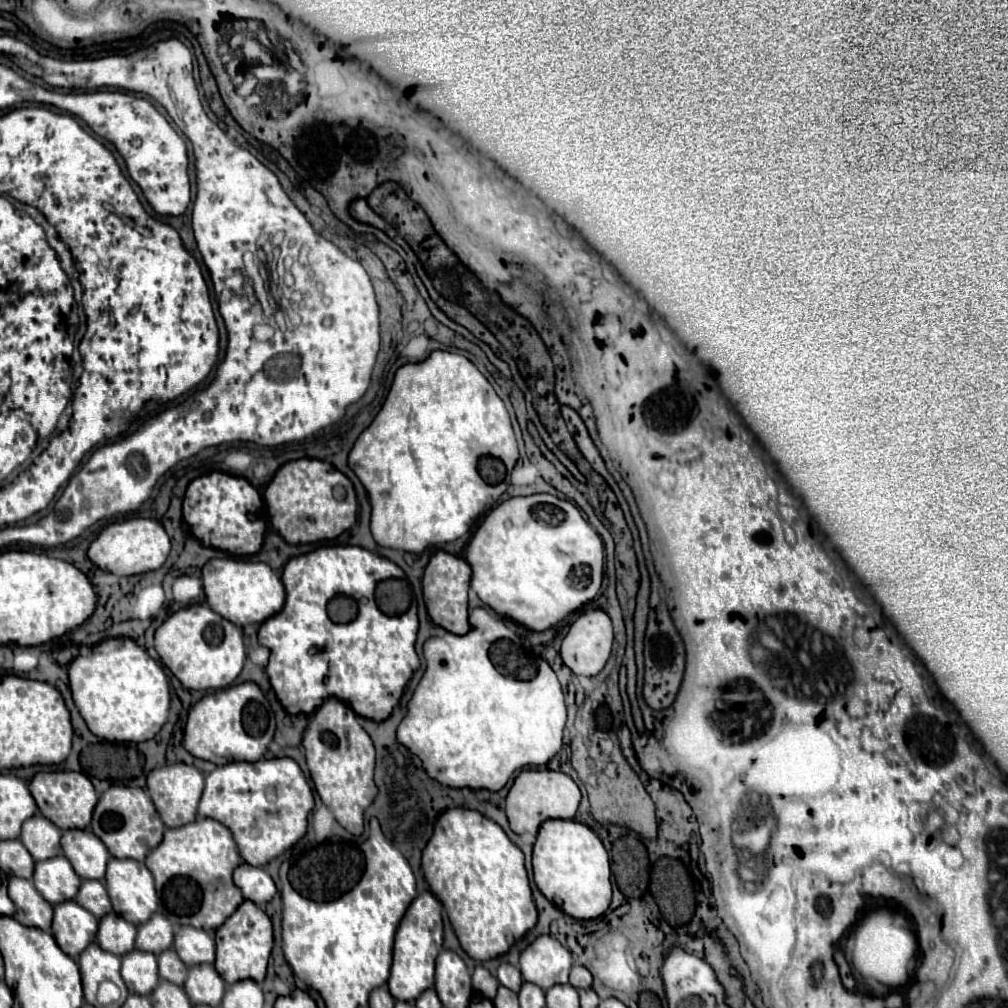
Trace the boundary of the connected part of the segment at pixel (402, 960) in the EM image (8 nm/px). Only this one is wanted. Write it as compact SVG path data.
M426 890L418 894L408 906L394 938L394 958L392 972L388 980L388 990L394 1000L414 1004L416 998L434 986L434 960L442 950L442 904L438 898Z

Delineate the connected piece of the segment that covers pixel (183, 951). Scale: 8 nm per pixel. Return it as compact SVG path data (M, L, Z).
M180 926L174 938L174 950L186 966L214 964L216 960L214 938L206 930L194 926Z

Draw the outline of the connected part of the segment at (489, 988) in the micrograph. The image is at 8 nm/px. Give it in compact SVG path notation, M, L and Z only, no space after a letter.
M476 966L474 974L472 974L472 986L474 986L474 990L482 992L490 1000L496 996L496 990L498 990L496 976L490 974L484 966Z

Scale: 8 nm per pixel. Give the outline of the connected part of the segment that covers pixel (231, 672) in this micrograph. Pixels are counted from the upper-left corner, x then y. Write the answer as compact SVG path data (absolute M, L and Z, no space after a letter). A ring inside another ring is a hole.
M192 604L172 614L156 630L156 652L170 672L190 690L210 690L230 686L242 672L246 648L242 628L216 614L206 604Z

